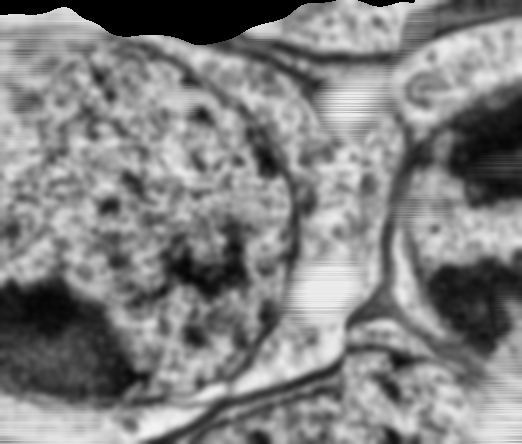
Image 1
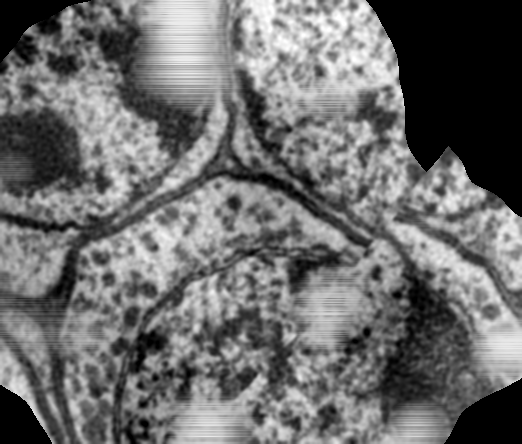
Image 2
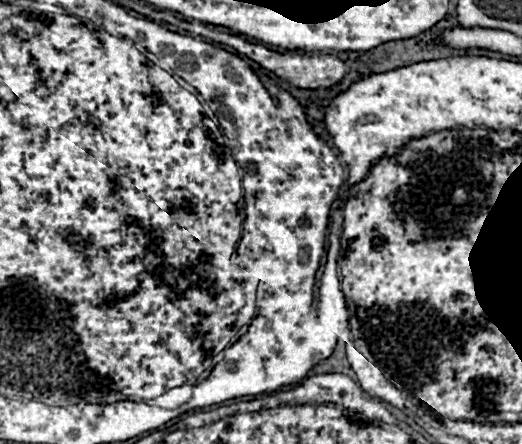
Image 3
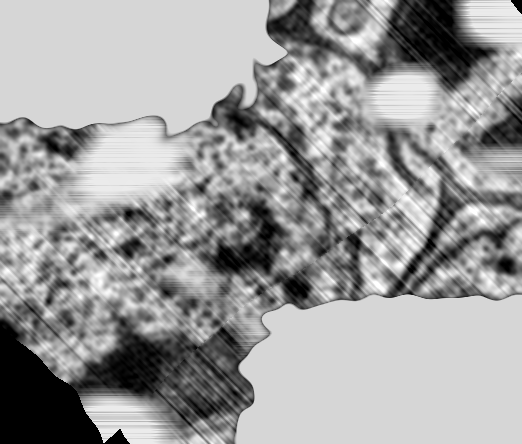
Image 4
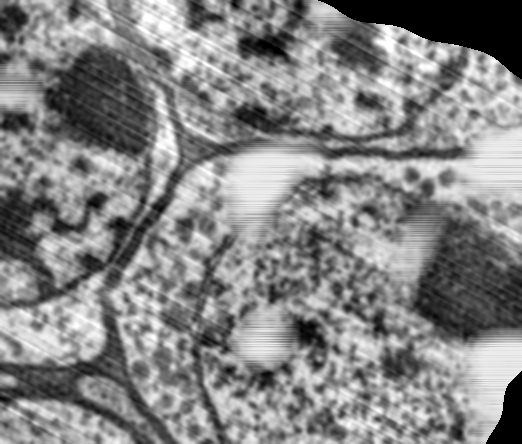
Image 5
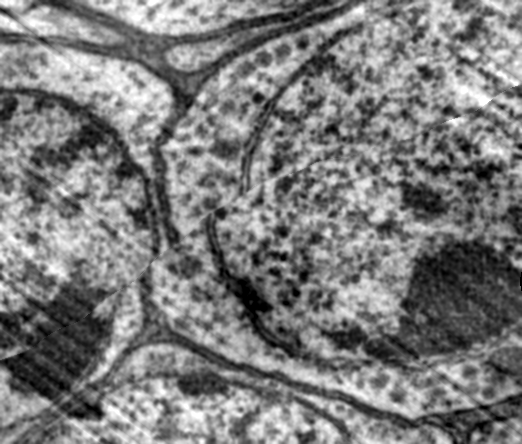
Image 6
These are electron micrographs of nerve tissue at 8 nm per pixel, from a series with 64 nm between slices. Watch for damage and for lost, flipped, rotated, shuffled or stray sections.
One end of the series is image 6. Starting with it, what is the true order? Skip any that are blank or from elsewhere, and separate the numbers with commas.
6, 5, 2, 3, 1, 4

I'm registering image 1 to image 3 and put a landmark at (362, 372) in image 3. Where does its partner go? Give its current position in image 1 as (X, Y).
(404, 313)

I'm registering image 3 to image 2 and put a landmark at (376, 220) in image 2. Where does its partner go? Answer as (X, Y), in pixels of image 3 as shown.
(191, 438)

